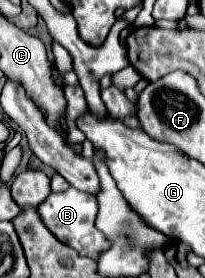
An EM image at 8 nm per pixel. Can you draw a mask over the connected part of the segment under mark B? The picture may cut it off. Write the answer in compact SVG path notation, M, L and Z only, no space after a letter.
M74 187L62 191L62 193L50 193L50 197L38 205L38 215L42 217L44 225L66 245L76 249L80 255L96 257L102 249L106 249L110 243L106 237L94 227L94 219L98 213L96 197L84 191L78 191Z

